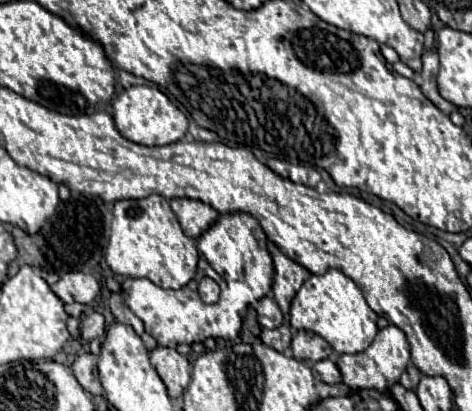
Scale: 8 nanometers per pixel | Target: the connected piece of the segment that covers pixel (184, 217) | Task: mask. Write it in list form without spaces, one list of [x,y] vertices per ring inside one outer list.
[[[171,198],[169,202],[183,232],[191,238],[199,238],[199,234],[203,234],[203,230],[207,230],[207,226],[211,226],[211,222],[215,222],[215,218],[219,216],[217,210],[201,200]]]

